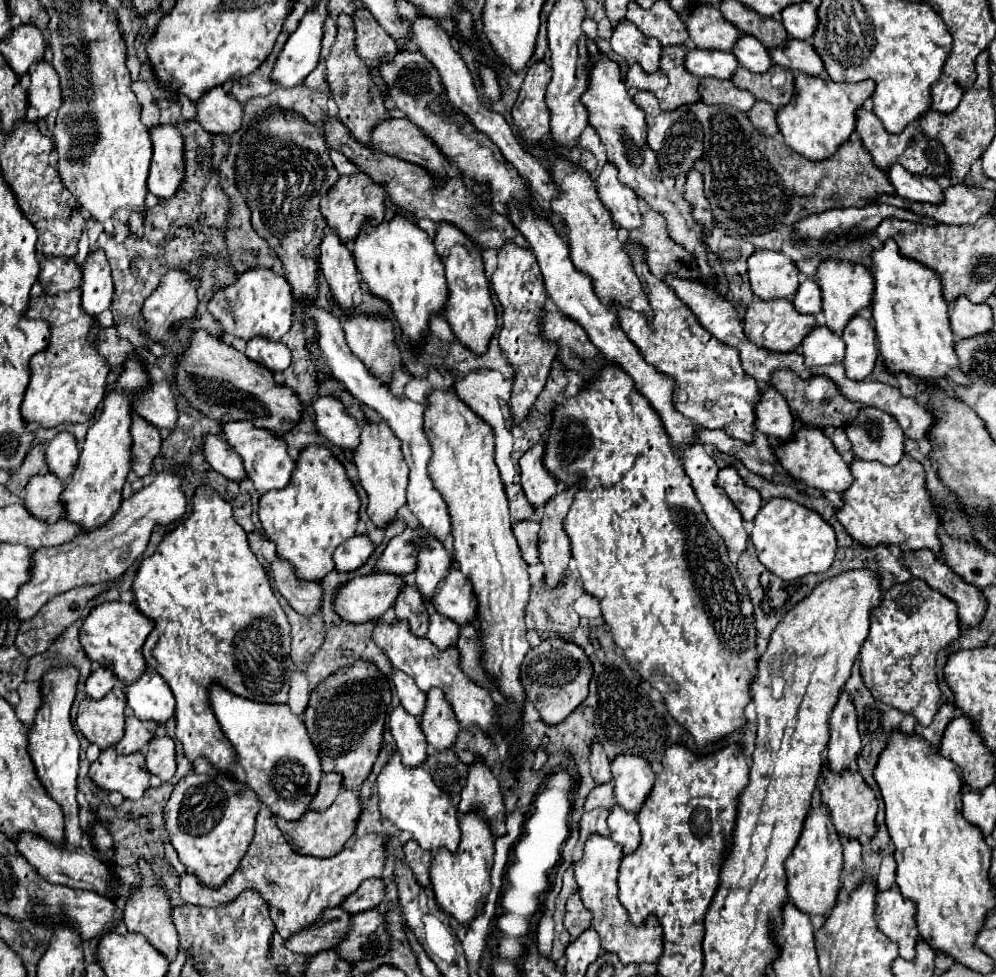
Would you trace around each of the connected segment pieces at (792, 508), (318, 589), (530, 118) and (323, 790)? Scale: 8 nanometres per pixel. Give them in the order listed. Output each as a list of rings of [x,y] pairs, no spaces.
[[[772,498],[762,506],[754,520],[750,538],[758,560],[782,580],[796,580],[806,574],[826,572],[838,550],[834,528],[818,512],[788,498]]]
[[[276,558],[270,562],[270,576],[276,582],[278,592],[288,600],[288,604],[302,616],[312,616],[320,610],[322,586],[318,582],[296,580],[294,568],[286,560]]]
[[[546,62],[530,64],[520,96],[514,104],[512,118],[524,136],[532,144],[538,144],[550,132],[550,110],[546,108],[546,88],[552,80],[552,72]]]
[[[324,774],[320,788],[318,788],[318,794],[310,804],[310,810],[322,812],[322,810],[330,808],[330,804],[336,800],[340,788],[342,788],[342,778],[338,774]]]

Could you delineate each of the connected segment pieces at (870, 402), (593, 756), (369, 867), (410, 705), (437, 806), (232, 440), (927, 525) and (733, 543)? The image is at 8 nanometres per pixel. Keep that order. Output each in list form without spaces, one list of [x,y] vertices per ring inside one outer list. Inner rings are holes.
[[[834,364],[834,366],[822,366],[818,368],[818,376],[828,376],[836,386],[838,390],[842,392],[842,396],[846,396],[848,400],[852,402],[858,402],[862,406],[872,406],[872,408],[878,408],[890,416],[896,418],[896,422],[900,424],[900,428],[904,430],[904,434],[912,440],[928,440],[928,432],[930,428],[934,426],[934,416],[932,416],[932,410],[928,406],[920,406],[916,404],[914,398],[906,398],[900,394],[898,388],[892,388],[888,384],[882,384],[882,382],[876,382],[876,380],[862,380],[862,382],[852,382],[846,378],[844,374],[844,368],[842,364]]]
[[[592,744],[592,752],[590,752],[590,772],[592,778],[596,780],[596,784],[604,784],[612,780],[612,772],[610,772],[610,760],[604,752],[604,748],[600,744]]]
[[[262,804],[260,812],[258,812],[258,818],[256,818],[254,840],[250,842],[250,848],[244,854],[244,858],[240,862],[240,868],[228,878],[228,882],[222,888],[218,888],[218,890],[210,890],[210,888],[204,888],[196,880],[194,874],[186,874],[186,876],[180,878],[180,898],[186,904],[198,904],[198,906],[216,908],[216,906],[234,902],[240,896],[240,892],[244,892],[244,890],[256,890],[264,898],[264,902],[270,906],[270,916],[272,916],[272,920],[276,924],[278,934],[284,940],[288,940],[290,934],[300,932],[302,928],[306,928],[306,924],[314,924],[314,920],[318,920],[318,916],[322,916],[322,908],[336,908],[336,906],[340,906],[346,896],[350,896],[352,892],[358,890],[362,880],[374,878],[374,876],[380,878],[382,870],[384,870],[384,862],[386,862],[386,836],[384,834],[366,834],[362,838],[350,840],[350,844],[342,852],[332,856],[332,858],[302,856],[302,854],[294,852],[294,848],[288,844],[284,834],[278,830],[276,816]]]
[[[394,670],[394,684],[396,684],[404,710],[416,718],[422,718],[422,712],[426,708],[426,694],[414,684],[414,680],[410,676],[406,676],[404,672],[398,672],[398,670]]]
[[[394,752],[378,776],[378,794],[380,794],[380,812],[382,818],[390,820],[400,830],[414,834],[414,840],[430,852],[448,848],[450,852],[458,850],[460,844],[460,826],[458,814],[448,794],[440,792],[432,776],[424,768],[406,768],[400,762],[400,752]]]
[[[226,422],[224,424],[224,438],[242,456],[248,478],[252,480],[254,488],[260,494],[264,494],[268,490],[280,490],[290,482],[290,476],[292,476],[296,462],[288,456],[288,450],[286,450],[288,446],[282,436],[274,436],[268,430],[254,428],[250,422]]]
[[[904,456],[896,466],[884,466],[878,462],[862,462],[854,458],[850,462],[854,482],[842,494],[844,506],[836,510],[836,518],[848,530],[848,534],[864,546],[896,544],[900,550],[928,548],[940,552],[938,518],[926,490],[924,468],[910,456]]]
[[[688,444],[686,448],[682,448],[682,452],[678,452],[678,456],[682,458],[682,464],[684,464],[684,470],[686,474],[690,476],[692,480],[692,488],[700,500],[700,504],[704,506],[704,512],[710,520],[710,524],[718,530],[718,534],[724,538],[724,544],[728,550],[736,550],[736,552],[744,552],[746,550],[746,540],[748,540],[748,534],[742,526],[742,516],[740,512],[736,510],[736,506],[728,500],[728,496],[724,494],[722,488],[718,488],[716,484],[716,474],[718,474],[718,466],[716,462],[712,460],[712,456],[706,454],[704,446],[702,444]]]

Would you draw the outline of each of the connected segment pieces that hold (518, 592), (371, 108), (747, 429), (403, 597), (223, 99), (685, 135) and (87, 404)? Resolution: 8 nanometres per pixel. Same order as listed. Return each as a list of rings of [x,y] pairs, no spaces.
[[[434,390],[428,396],[426,404],[426,436],[432,444],[432,458],[430,458],[430,476],[436,490],[444,496],[448,504],[448,512],[452,518],[452,536],[454,536],[454,562],[458,562],[462,574],[472,582],[474,594],[478,598],[478,624],[482,628],[482,644],[484,656],[482,662],[486,672],[498,682],[500,694],[506,698],[506,708],[500,716],[502,726],[512,732],[512,724],[520,720],[520,712],[524,708],[524,690],[520,684],[520,664],[530,644],[526,640],[526,622],[524,610],[530,596],[530,580],[528,580],[528,564],[520,556],[520,548],[512,534],[510,514],[508,514],[508,500],[504,492],[504,484],[500,480],[498,466],[494,462],[494,432],[492,428],[478,418],[466,404],[462,404],[450,390]]]
[[[340,14],[338,16],[338,36],[334,42],[334,48],[330,56],[324,60],[326,64],[326,74],[328,74],[328,86],[330,86],[330,96],[336,100],[340,108],[340,120],[342,124],[352,132],[352,136],[364,144],[372,146],[370,134],[380,124],[382,120],[388,120],[388,108],[382,100],[382,92],[378,90],[376,84],[372,84],[370,68],[366,62],[354,52],[354,20],[352,16]]]
[[[626,246],[626,252],[632,258],[636,276],[640,278],[640,284],[644,286],[644,292],[650,300],[652,320],[646,320],[646,314],[642,312],[616,306],[622,330],[650,366],[674,378],[676,386],[672,402],[680,414],[690,418],[694,426],[710,430],[722,428],[732,438],[752,442],[752,424],[756,418],[754,404],[758,402],[760,388],[756,380],[752,376],[746,376],[746,372],[742,370],[738,350],[722,344],[706,328],[702,328],[694,312],[690,312],[690,308],[682,300],[678,300],[674,290],[652,276],[648,264],[642,260],[642,250],[636,252],[636,246]]]
[[[404,586],[398,600],[396,600],[396,616],[400,620],[406,620],[410,624],[410,630],[418,636],[418,638],[424,638],[426,632],[428,632],[428,624],[430,624],[430,618],[428,618],[428,608],[422,600],[422,594],[412,588],[412,586]]]
[[[212,88],[198,102],[198,122],[208,134],[234,134],[242,128],[244,106],[222,88]]]
[[[638,92],[634,102],[646,112],[648,122],[648,144],[656,152],[658,164],[662,170],[670,172],[674,178],[678,174],[686,174],[694,162],[702,156],[702,124],[698,124],[696,116],[690,108],[676,108],[674,112],[662,112],[658,106],[658,98],[652,92]]]
[[[80,288],[74,292],[62,292],[58,296],[40,294],[30,300],[30,318],[42,318],[50,322],[50,346],[32,356],[30,360],[30,384],[22,402],[22,416],[26,422],[36,422],[42,428],[52,428],[62,422],[88,422],[96,406],[104,400],[106,376],[112,372],[106,360],[86,348],[86,336],[94,326],[96,318],[86,314],[80,306]]]

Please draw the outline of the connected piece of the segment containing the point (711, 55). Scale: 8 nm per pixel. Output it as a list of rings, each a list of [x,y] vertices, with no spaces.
[[[690,50],[686,54],[686,70],[694,76],[710,76],[718,80],[730,80],[738,68],[738,60],[730,52],[718,50]]]

